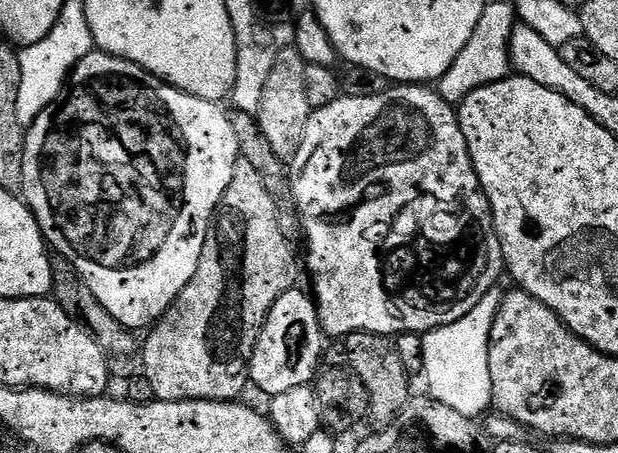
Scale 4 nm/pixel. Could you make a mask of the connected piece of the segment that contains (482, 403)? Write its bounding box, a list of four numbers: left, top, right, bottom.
[421,290,500,419]

